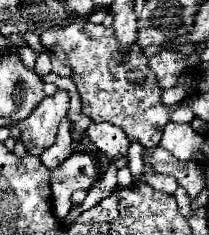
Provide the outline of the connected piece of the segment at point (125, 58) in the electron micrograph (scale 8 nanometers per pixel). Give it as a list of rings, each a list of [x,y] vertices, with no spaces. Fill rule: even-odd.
[[[71,20],[67,28],[51,28],[51,32],[41,32],[39,38],[41,44],[51,48],[63,64],[71,66],[71,80],[79,90],[85,116],[93,122],[111,122],[119,126],[131,142],[135,140],[145,148],[159,146],[161,134],[179,104],[165,106],[161,102],[159,84],[147,66],[147,56],[137,44],[121,50],[113,28],[105,28],[101,24],[95,26],[85,20]],[[125,70],[149,70],[147,80],[143,84],[131,84],[125,80]]]

